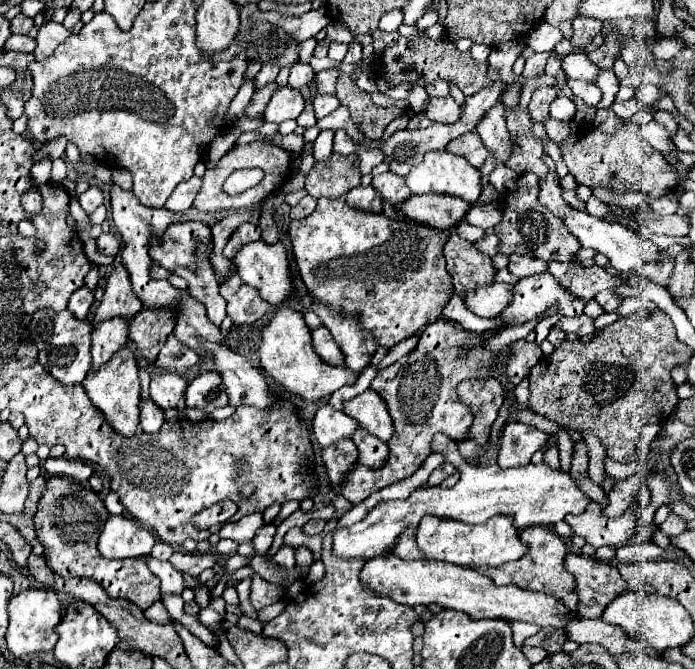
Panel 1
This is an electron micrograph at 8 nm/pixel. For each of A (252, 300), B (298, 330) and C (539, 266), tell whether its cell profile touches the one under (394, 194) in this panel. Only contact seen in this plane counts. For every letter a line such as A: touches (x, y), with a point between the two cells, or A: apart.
A: apart
B: apart
C: apart

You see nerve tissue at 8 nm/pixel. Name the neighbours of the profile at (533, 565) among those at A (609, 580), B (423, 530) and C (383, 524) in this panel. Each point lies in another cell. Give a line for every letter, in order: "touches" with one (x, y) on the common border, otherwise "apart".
A: touches (574, 580)
B: touches (513, 560)
C: touches (536, 525)

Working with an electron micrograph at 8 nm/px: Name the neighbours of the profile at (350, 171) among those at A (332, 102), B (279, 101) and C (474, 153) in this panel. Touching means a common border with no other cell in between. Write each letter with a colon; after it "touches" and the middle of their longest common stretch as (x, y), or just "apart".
A: apart
B: apart
C: apart

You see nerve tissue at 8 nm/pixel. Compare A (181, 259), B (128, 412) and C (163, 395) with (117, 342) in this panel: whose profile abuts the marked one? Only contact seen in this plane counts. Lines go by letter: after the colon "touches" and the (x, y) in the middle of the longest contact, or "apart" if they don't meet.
A: apart
B: touches (109, 358)
C: apart

